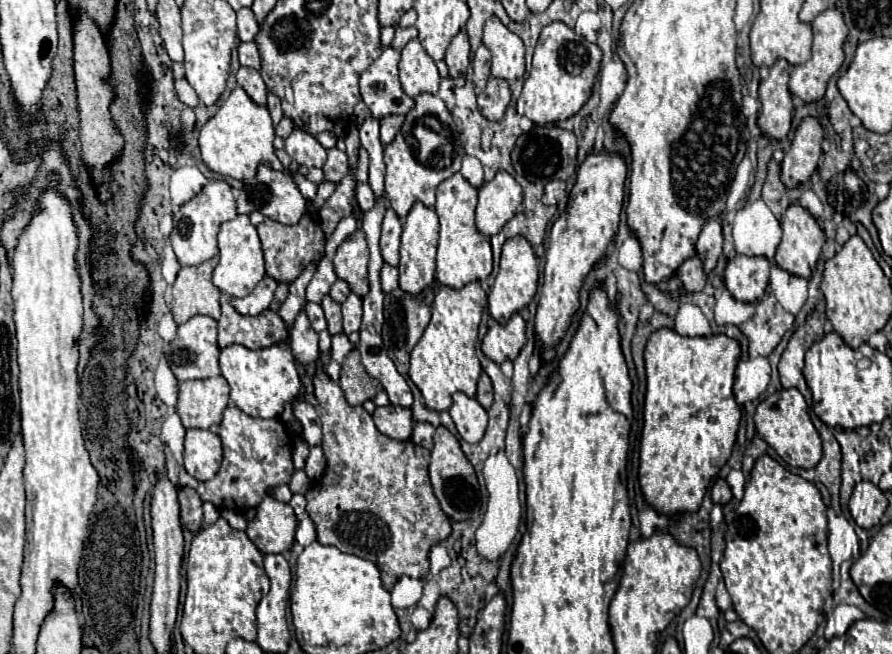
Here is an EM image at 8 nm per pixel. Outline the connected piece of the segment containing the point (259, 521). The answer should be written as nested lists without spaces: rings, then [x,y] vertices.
[[[266,496],[258,504],[254,520],[248,522],[246,534],[262,554],[278,554],[294,544],[296,524],[298,520],[290,504]]]

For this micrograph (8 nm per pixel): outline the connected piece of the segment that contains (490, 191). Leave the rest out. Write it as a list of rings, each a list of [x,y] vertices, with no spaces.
[[[498,170],[490,182],[478,188],[476,226],[484,236],[494,236],[500,228],[514,218],[522,204],[520,184],[504,170]]]

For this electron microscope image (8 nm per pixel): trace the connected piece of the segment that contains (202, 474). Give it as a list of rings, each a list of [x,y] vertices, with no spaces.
[[[186,430],[184,468],[190,476],[204,482],[216,476],[222,462],[220,436],[210,430]]]

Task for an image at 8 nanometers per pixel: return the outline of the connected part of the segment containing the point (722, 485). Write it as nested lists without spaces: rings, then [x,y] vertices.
[[[718,478],[716,482],[714,482],[714,486],[712,486],[712,500],[716,502],[716,504],[726,504],[730,498],[732,498],[732,492],[730,492],[730,486],[726,484],[726,480],[722,480],[722,478]]]

